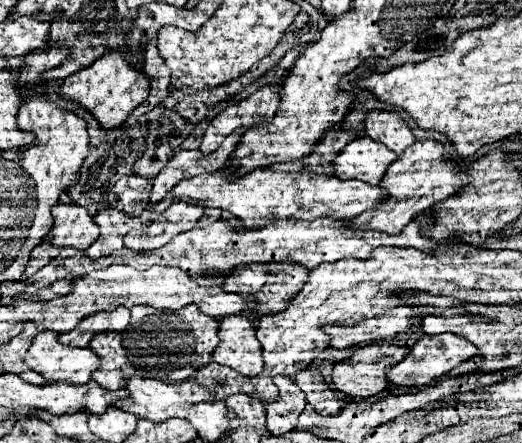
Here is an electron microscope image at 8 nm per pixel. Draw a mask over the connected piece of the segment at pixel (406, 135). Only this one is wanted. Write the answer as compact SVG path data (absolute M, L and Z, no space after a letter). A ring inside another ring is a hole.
M371 111L371 113L367 113L365 133L373 141L385 143L397 155L403 153L403 149L407 145L413 145L413 141L415 141L411 129L393 111Z

